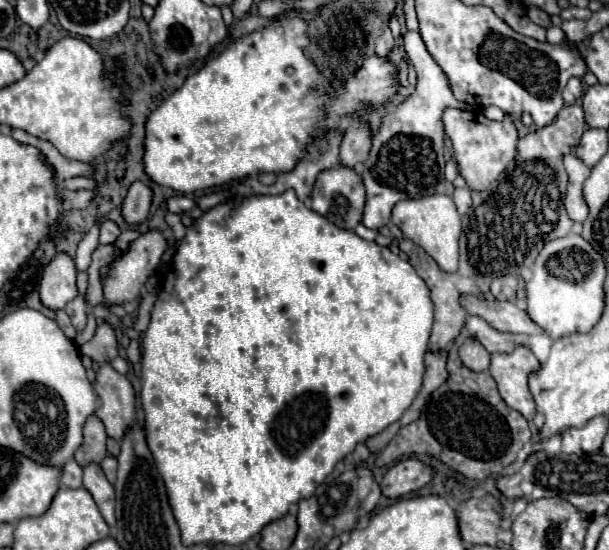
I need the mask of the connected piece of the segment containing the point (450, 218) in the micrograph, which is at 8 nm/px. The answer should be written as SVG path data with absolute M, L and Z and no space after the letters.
M434 194L432 198L398 202L392 210L392 222L404 232L408 240L422 246L444 272L458 270L458 238L460 238L462 226L460 226L460 214L456 212L452 198L444 194Z

